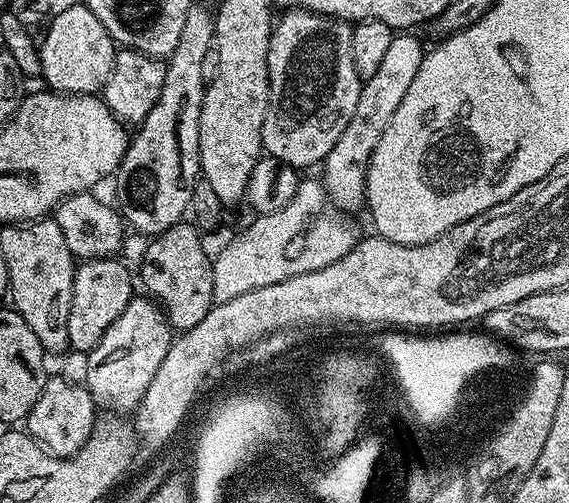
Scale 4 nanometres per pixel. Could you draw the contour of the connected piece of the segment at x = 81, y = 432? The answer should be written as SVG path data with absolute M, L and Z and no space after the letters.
M50 376L24 420L24 429L46 453L55 454L57 458L71 458L84 448L88 436L92 436L96 421L94 413L96 407L85 384L73 382L70 378Z

